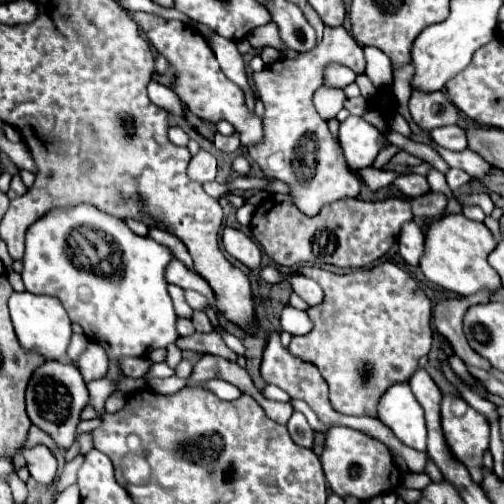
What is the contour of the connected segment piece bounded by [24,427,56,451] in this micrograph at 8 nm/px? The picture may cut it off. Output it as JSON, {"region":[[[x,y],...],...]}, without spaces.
{"region":[[[32,427],[30,429],[30,433],[28,433],[28,439],[26,439],[26,445],[24,447],[30,447],[30,445],[36,445],[36,443],[44,443],[50,451],[54,451],[56,449],[56,443],[54,443],[54,439],[46,433],[46,431],[40,431],[38,427]]]}

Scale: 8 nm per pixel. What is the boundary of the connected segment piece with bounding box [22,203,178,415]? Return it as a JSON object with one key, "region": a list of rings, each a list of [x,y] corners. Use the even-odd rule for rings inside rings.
{"region":[[[84,203],[72,209],[50,211],[42,219],[38,219],[26,233],[26,253],[22,259],[22,281],[26,285],[26,291],[58,297],[70,319],[74,323],[80,323],[88,339],[102,345],[110,357],[108,375],[104,379],[88,383],[90,405],[94,407],[96,415],[104,413],[104,401],[114,393],[116,361],[120,361],[122,357],[146,355],[154,347],[166,347],[178,339],[176,313],[172,307],[172,299],[166,291],[164,279],[164,269],[170,263],[170,259],[172,253],[164,245],[156,243],[150,237],[134,235],[124,221],[112,215],[104,215],[96,207]],[[114,243],[118,245],[118,249]],[[66,247],[68,255],[72,257],[78,269],[68,259]],[[122,261],[124,275],[120,277],[100,277],[92,271],[84,271],[94,269],[96,265],[102,271],[122,267]]]}

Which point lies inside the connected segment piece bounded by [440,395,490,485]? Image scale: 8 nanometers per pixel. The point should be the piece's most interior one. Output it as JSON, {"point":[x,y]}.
{"point":[467,434]}

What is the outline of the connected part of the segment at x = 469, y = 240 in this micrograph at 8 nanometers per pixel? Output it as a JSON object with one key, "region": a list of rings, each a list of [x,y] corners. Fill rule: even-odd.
{"region":[[[448,213],[428,223],[420,269],[432,283],[458,295],[472,295],[482,289],[500,289],[500,277],[490,267],[488,255],[496,247],[494,235],[484,223],[470,221],[462,213]]]}

